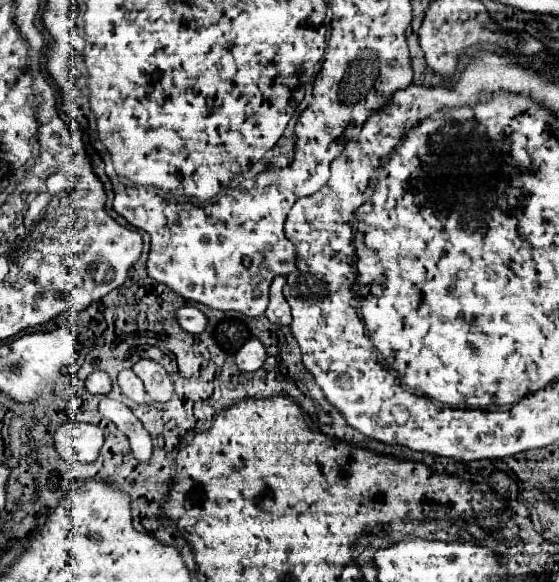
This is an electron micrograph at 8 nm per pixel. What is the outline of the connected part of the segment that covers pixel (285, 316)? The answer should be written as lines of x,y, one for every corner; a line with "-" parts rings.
275,276
269,288
269,306
265,310
265,316
273,324
289,324
291,320
291,308
283,296
283,286
285,286
285,276

